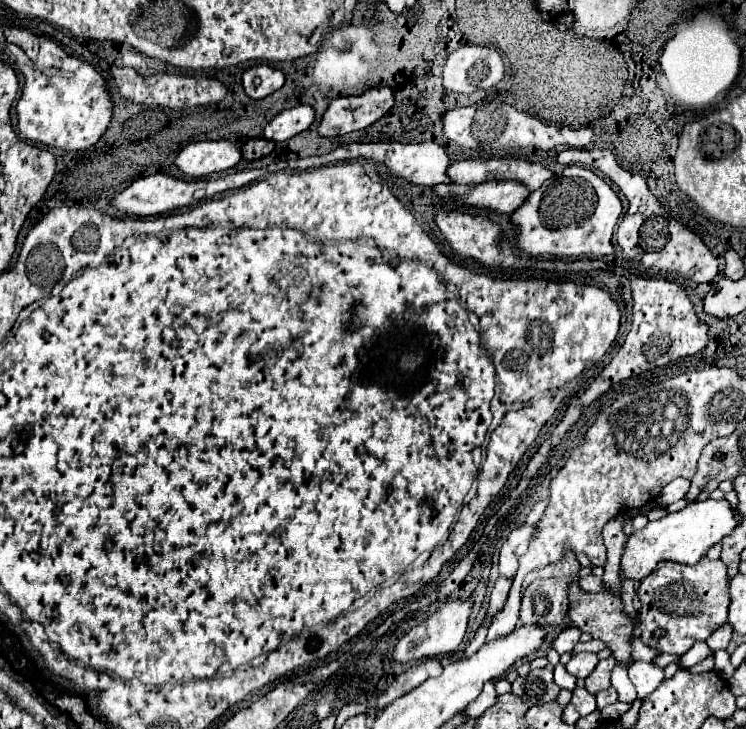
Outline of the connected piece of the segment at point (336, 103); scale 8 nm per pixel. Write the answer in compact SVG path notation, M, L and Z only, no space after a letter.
M386 86L370 88L360 96L334 98L318 126L320 136L342 136L352 130L364 130L382 118L394 104L394 94Z

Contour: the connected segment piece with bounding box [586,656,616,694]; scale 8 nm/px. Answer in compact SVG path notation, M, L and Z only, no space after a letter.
M606 658L606 660L600 660L598 666L594 668L594 672L586 678L586 690L590 694L598 694L600 690L606 690L610 688L610 672L614 668L614 658Z

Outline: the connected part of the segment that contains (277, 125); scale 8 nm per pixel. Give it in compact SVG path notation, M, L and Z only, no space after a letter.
M298 104L294 108L282 110L278 116L274 116L266 128L264 138L272 142L286 142L292 136L304 132L314 122L314 110L308 104Z

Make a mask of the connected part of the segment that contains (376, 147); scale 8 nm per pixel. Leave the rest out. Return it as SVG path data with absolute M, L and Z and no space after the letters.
M380 142L370 144L370 160L384 164L394 176L410 182L410 184L424 184L424 186L436 186L436 184L448 184L446 168L450 166L450 158L446 156L444 148L434 142L422 142L422 144L400 144L400 142Z

